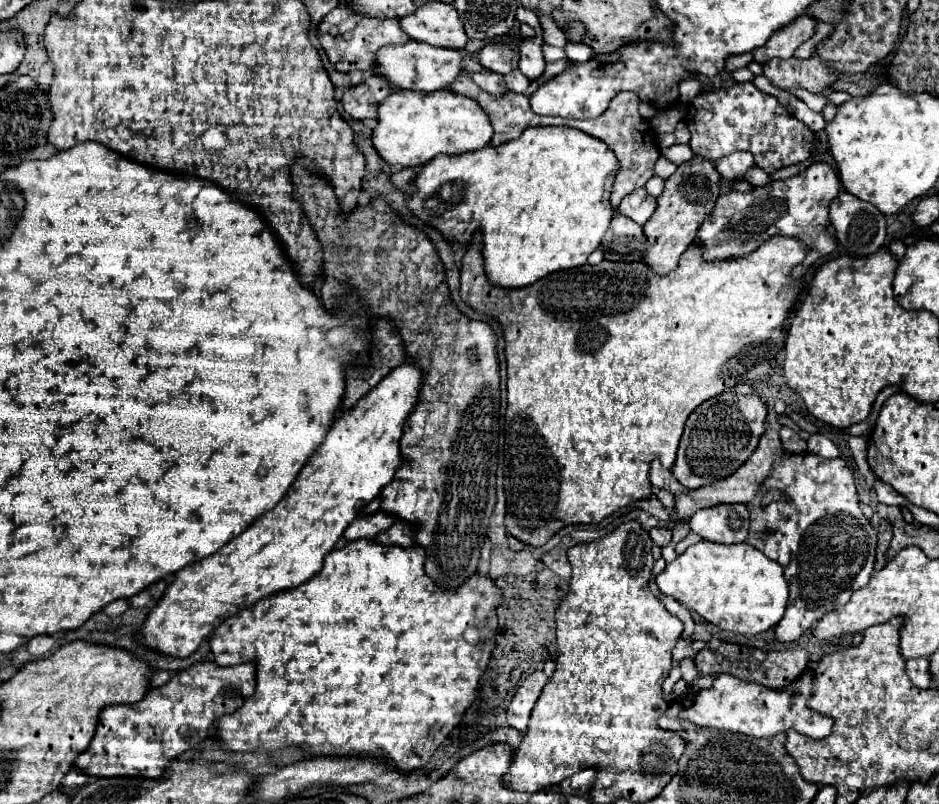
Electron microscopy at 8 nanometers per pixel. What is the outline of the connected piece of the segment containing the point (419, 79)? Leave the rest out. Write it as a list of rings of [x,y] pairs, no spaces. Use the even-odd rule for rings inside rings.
[[[409,40],[399,46],[379,48],[379,52],[375,56],[375,70],[391,84],[391,88],[435,92],[435,90],[447,88],[461,74],[461,58],[463,56],[467,56],[463,50],[435,48],[431,44]]]

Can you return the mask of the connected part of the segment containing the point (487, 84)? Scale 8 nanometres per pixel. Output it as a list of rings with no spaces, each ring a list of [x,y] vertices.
[[[479,70],[479,72],[475,72],[475,74],[473,74],[473,80],[475,80],[477,86],[481,86],[481,88],[487,90],[487,92],[497,92],[499,96],[507,92],[507,84],[505,84],[503,76],[493,74],[493,72],[489,72],[489,70]]]

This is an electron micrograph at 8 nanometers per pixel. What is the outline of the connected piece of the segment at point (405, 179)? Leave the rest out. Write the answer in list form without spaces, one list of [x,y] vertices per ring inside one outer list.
[[[403,168],[403,170],[399,170],[399,172],[393,172],[393,174],[389,176],[389,180],[391,180],[391,184],[393,184],[397,190],[405,192],[405,190],[407,190],[407,184],[411,182],[413,176],[415,176],[415,170],[413,170],[413,168]]]

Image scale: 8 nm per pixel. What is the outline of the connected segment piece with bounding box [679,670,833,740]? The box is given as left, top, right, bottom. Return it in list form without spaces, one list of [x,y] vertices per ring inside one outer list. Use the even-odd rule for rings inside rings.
[[[809,670],[801,678],[797,678],[793,684],[789,684],[787,688],[771,690],[771,688],[763,688],[755,682],[743,682],[735,676],[723,674],[723,676],[715,678],[711,688],[701,690],[699,696],[695,698],[695,702],[691,704],[691,708],[683,708],[679,712],[679,718],[685,718],[699,728],[709,726],[709,728],[719,728],[719,730],[735,732],[735,734],[747,734],[747,736],[755,736],[755,738],[775,736],[775,734],[787,732],[791,728],[813,740],[823,740],[831,734],[833,720],[829,720],[827,716],[805,706],[805,702],[809,700],[811,688],[813,688],[813,678],[815,678],[815,674]]]

